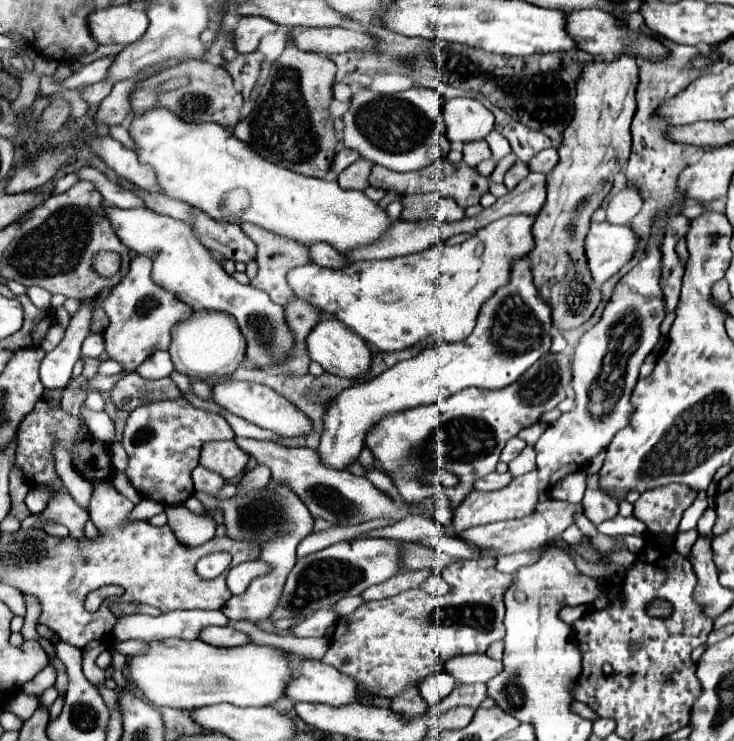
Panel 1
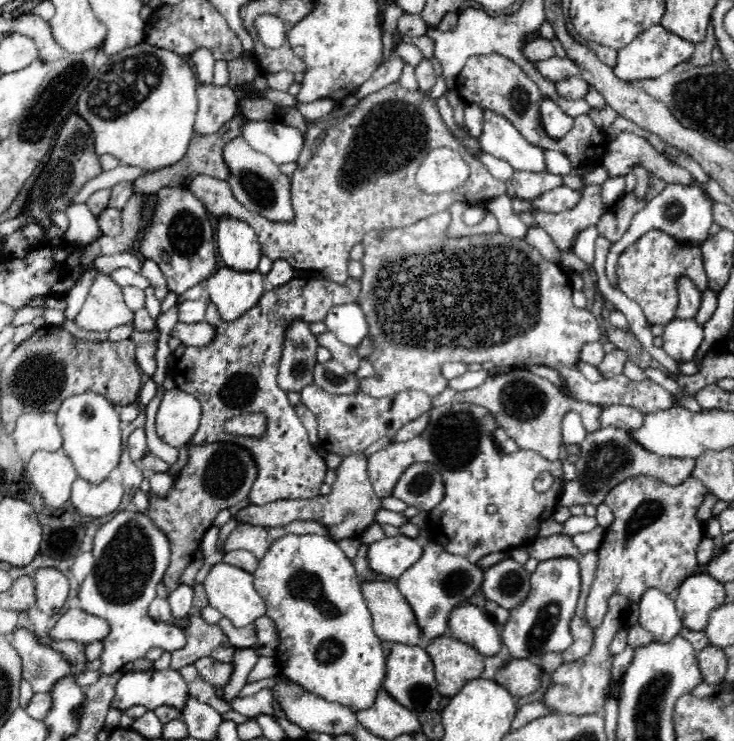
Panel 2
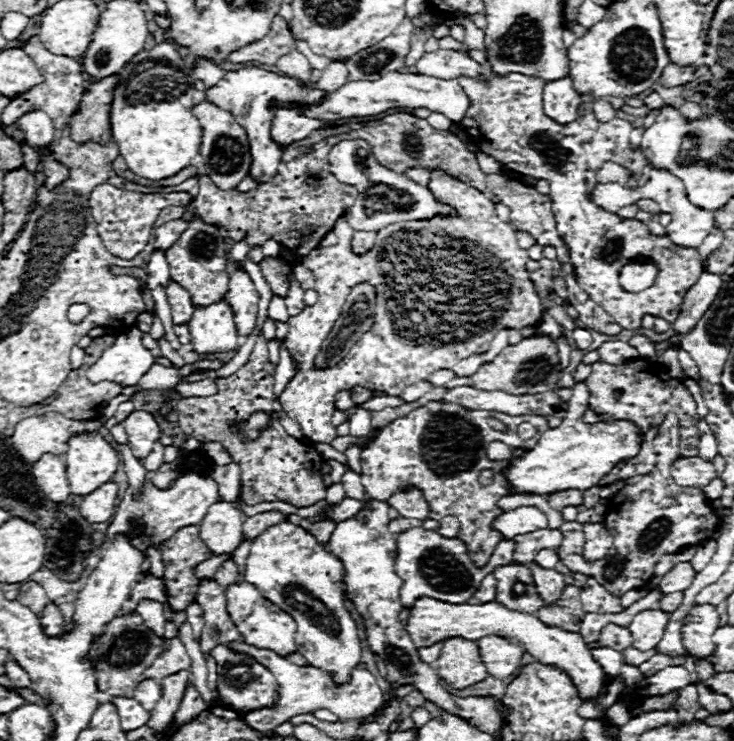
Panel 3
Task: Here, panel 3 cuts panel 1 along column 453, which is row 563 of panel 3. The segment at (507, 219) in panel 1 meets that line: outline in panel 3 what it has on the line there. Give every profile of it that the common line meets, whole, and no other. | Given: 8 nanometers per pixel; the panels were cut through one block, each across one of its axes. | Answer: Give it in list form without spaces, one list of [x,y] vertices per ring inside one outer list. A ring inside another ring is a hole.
[[[274,524],[252,542],[244,580],[258,586],[262,596],[274,600],[278,608],[294,616],[298,624],[294,636],[298,652],[310,666],[330,672],[336,684],[346,684],[346,680],[350,680],[350,672],[362,658],[362,642],[358,626],[344,606],[344,566],[332,552],[324,550],[324,544],[296,524]]]

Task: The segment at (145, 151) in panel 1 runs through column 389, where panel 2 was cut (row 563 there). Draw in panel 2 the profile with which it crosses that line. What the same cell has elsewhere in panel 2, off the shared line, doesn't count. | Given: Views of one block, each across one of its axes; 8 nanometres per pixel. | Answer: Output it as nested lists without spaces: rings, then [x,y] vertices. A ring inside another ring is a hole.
[[[218,562],[210,568],[206,580],[204,580],[204,590],[208,594],[210,606],[214,606],[218,612],[222,612],[224,618],[228,618],[236,628],[252,624],[256,618],[266,614],[266,604],[262,596],[254,588],[254,576],[242,568],[236,568],[226,562]]]

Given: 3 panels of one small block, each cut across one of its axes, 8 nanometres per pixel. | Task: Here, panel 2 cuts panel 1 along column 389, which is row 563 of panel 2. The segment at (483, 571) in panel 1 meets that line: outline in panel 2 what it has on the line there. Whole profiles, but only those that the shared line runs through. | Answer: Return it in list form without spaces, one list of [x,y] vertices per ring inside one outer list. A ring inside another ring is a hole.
[[[636,476],[610,490],[604,504],[614,512],[614,522],[606,528],[598,548],[596,580],[586,600],[586,618],[592,628],[602,624],[612,594],[622,594],[632,602],[638,602],[646,588],[662,588],[662,592],[674,594],[680,582],[696,572],[696,548],[704,538],[696,510],[704,502],[706,492],[706,486],[692,476],[678,486]]]

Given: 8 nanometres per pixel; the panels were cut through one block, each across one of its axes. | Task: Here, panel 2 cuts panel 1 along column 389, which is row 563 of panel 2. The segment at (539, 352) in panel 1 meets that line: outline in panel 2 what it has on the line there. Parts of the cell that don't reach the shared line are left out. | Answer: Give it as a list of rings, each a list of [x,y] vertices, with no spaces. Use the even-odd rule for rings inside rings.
[[[404,534],[372,542],[368,546],[368,564],[374,572],[390,578],[402,576],[406,568],[416,564],[424,552],[424,546]]]

